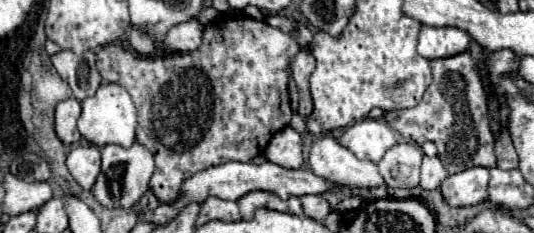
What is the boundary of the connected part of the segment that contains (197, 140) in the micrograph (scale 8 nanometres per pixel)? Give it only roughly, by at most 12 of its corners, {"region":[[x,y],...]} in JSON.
{"region":[[249,16],[189,54],[97,50],[161,204],[289,126],[301,50]]}

